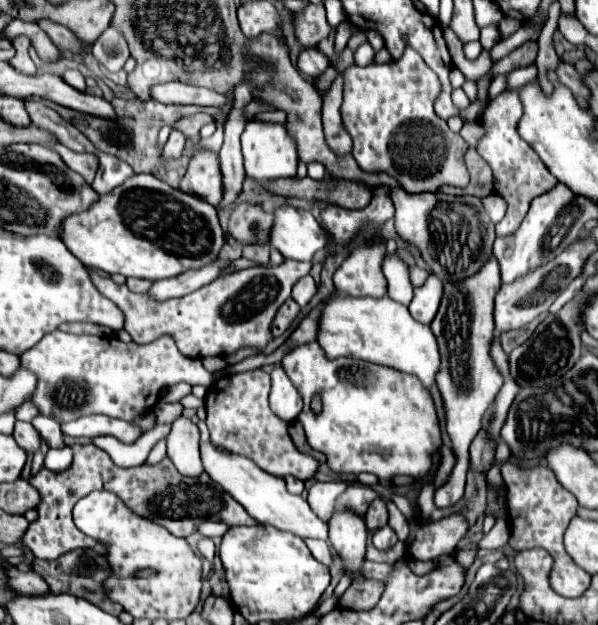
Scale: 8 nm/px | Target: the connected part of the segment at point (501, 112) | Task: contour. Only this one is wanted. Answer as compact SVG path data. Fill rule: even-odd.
M518 90L502 92L496 100L488 102L482 114L482 126L486 128L486 136L478 144L478 154L490 164L494 178L498 180L496 192L508 202L506 216L496 224L496 234L500 236L508 236L516 232L528 212L530 200L540 196L542 192L548 192L558 182L542 164L538 154L518 136L516 126L518 126L520 116L522 116L522 102L518 100Z

